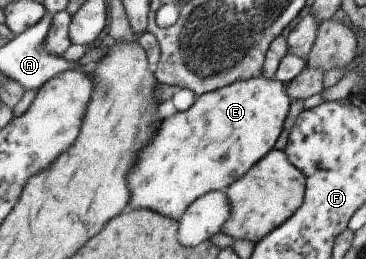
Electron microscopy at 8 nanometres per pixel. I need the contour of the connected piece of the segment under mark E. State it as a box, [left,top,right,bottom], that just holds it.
[126,76,290,220]

